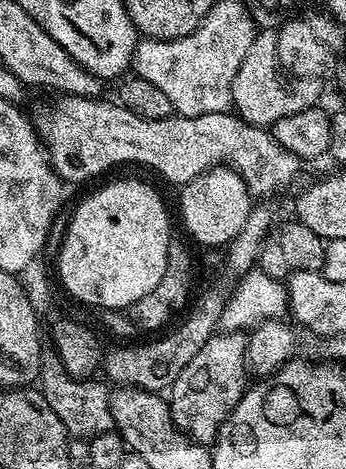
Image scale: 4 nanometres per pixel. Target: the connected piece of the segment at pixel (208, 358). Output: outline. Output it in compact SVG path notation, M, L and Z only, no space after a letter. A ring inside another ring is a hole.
M238 330L230 331L234 332L219 331L212 335L168 389L170 416L174 419L174 424L190 439L207 446L217 441L218 431L226 423L231 410L242 400L242 393L248 387L247 337L241 336L236 332Z

